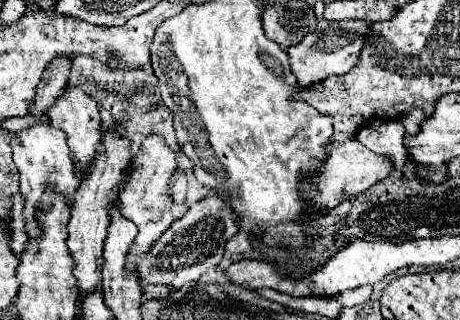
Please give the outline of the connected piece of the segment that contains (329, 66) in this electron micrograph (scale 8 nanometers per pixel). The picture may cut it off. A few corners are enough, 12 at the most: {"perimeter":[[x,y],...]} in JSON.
{"perimeter":[[367,21],[317,23],[287,49],[301,87],[353,69]]}

